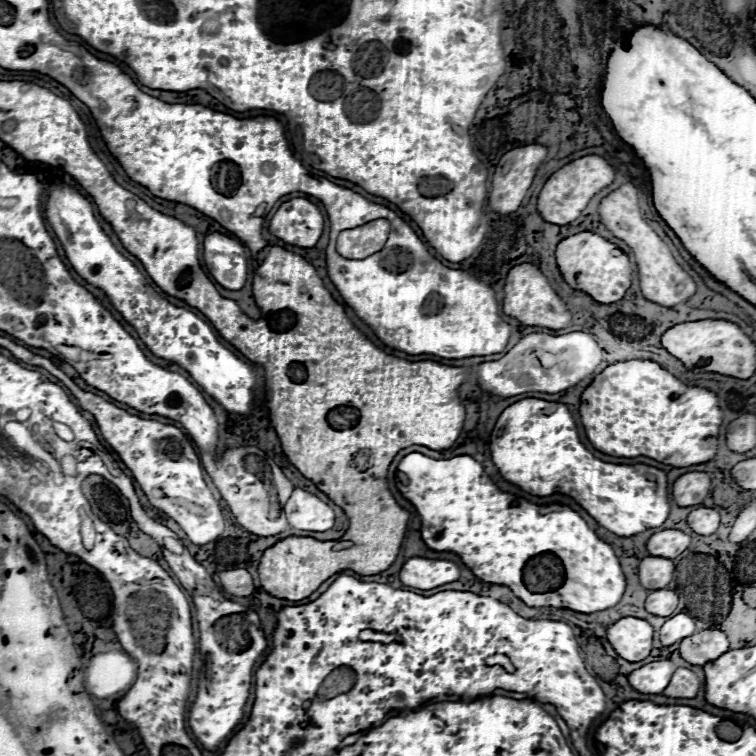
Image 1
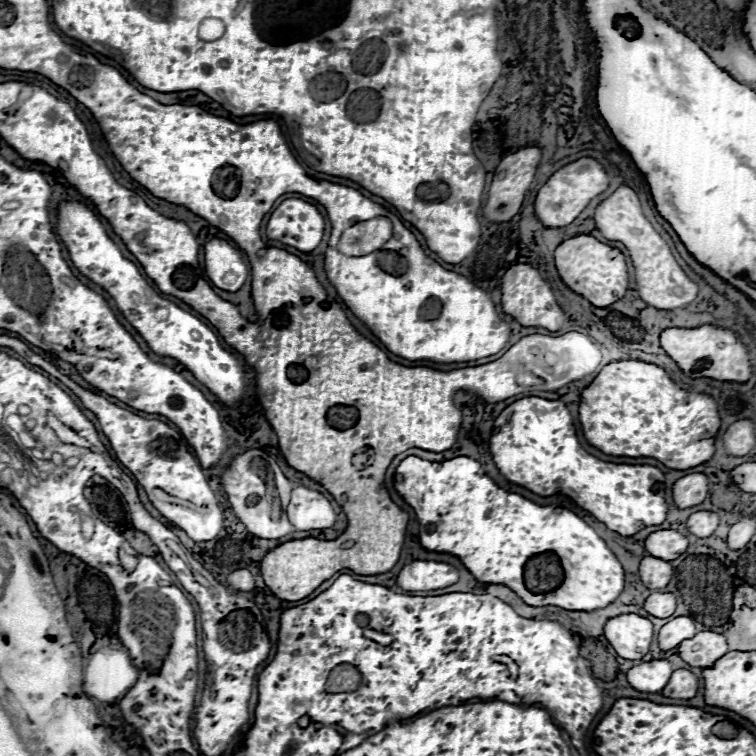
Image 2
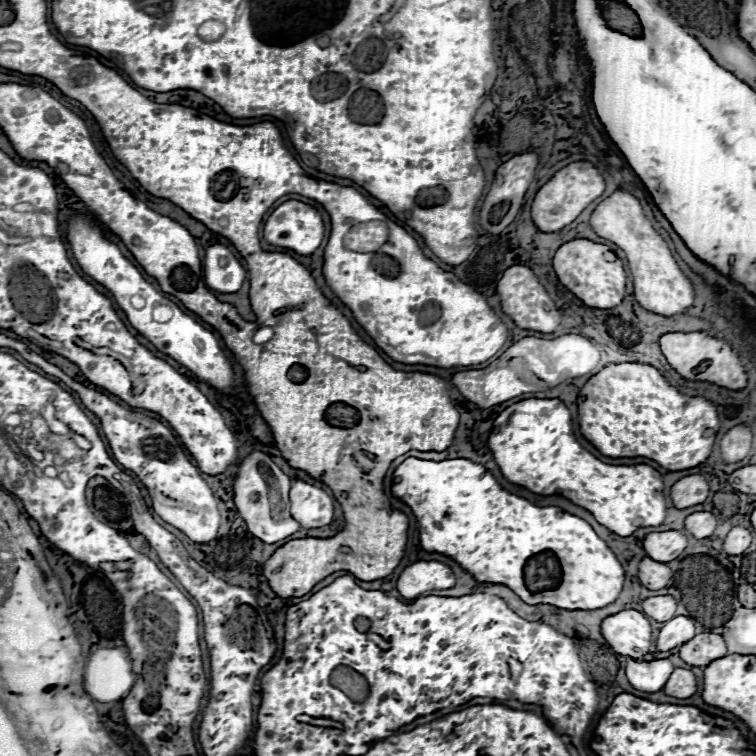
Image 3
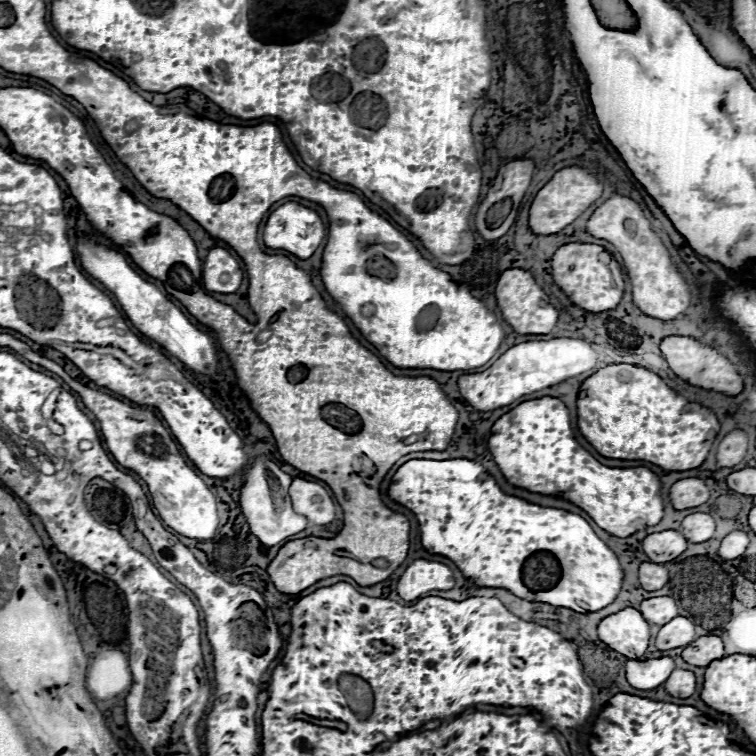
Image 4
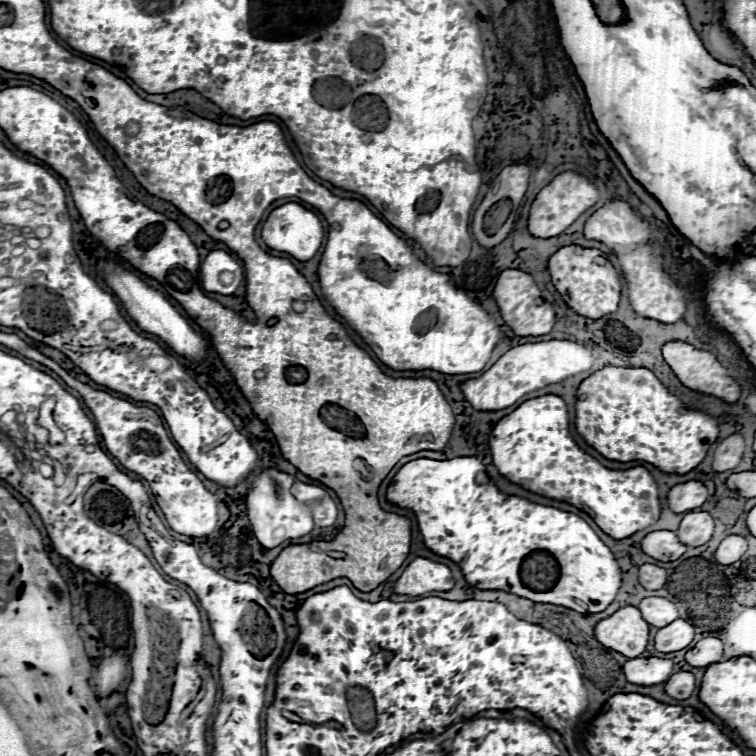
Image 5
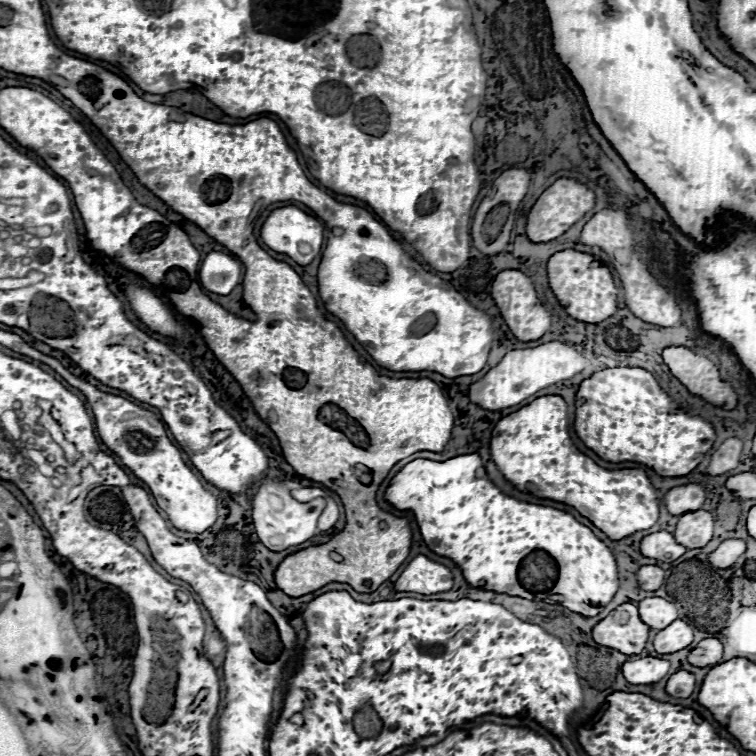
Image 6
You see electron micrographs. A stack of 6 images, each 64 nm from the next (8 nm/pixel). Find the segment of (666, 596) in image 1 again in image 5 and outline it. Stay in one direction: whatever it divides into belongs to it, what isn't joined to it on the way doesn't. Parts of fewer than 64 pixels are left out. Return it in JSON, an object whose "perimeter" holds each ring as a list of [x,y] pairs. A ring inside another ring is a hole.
{"perimeter":[[[644,598],[638,608],[642,612],[642,618],[656,628],[664,628],[664,624],[670,624],[672,620],[678,618],[674,602],[666,598]]]}

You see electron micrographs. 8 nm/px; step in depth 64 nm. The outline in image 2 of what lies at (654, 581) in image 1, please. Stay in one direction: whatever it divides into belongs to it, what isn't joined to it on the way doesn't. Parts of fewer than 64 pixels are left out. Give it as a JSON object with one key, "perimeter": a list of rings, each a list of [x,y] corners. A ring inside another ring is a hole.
{"perimeter":[[[646,556],[640,562],[640,578],[642,578],[644,586],[650,588],[650,590],[666,588],[666,584],[672,578],[672,574],[674,574],[674,568],[666,560],[658,560],[658,558]]]}

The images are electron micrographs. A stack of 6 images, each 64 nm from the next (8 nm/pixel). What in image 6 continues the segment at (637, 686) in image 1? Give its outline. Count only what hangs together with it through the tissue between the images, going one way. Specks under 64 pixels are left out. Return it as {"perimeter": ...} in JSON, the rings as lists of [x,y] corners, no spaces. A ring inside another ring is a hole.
{"perimeter":[[[638,658],[638,660],[630,660],[622,666],[622,674],[630,684],[654,684],[660,682],[670,670],[670,662],[662,660],[662,658]]]}

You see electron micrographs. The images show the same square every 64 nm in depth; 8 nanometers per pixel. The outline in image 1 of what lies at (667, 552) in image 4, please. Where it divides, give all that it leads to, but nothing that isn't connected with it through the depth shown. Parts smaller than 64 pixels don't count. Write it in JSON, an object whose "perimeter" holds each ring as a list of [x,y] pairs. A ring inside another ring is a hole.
{"perimeter":[[[674,528],[656,532],[646,542],[646,548],[652,556],[668,556],[668,558],[680,556],[688,546],[690,546],[690,536]]]}

